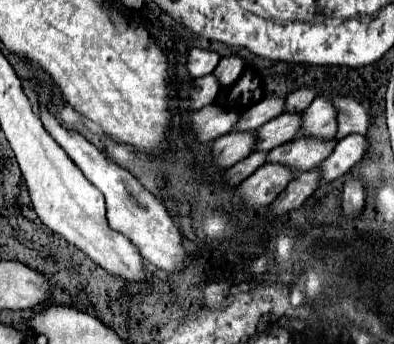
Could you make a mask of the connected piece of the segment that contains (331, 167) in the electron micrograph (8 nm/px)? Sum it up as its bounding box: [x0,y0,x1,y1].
[319,135,367,183]

